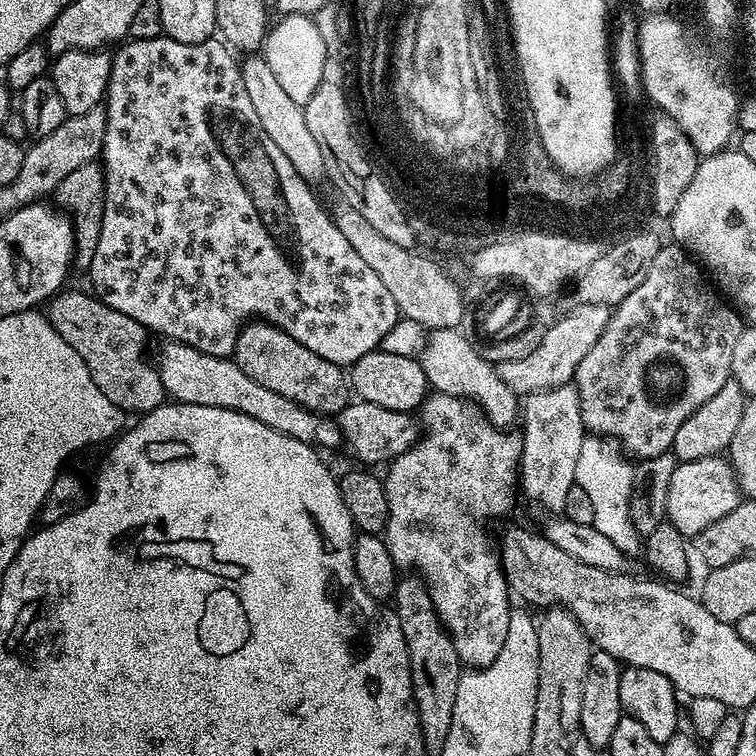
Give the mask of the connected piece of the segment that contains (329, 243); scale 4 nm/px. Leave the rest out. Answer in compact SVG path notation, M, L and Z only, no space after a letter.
M163 34L149 40L131 40L121 43L111 53L108 95L102 105L106 114L106 138L100 151L104 170L104 209L98 250L94 250L94 258L86 269L86 276L92 279L91 291L106 306L140 322L149 333L168 336L164 338L211 356L231 357L236 351L240 329L249 322L263 322L281 328L290 334L290 338L302 342L306 350L314 350L318 358L326 358L326 362L341 366L350 366L358 362L362 354L377 351L386 334L402 317L400 307L394 302L394 294L386 290L382 278L378 278L378 274L374 274L374 270L370 270L366 261L354 251L354 246L346 242L342 230L338 230L326 208L324 212L315 194L308 189L311 188L309 181L300 177L298 170L290 166L290 158L286 158L286 154L282 154L270 139L270 134L262 130L262 121L246 94L246 82L242 82L240 64L235 60L233 49L216 38L197 44L171 40Z

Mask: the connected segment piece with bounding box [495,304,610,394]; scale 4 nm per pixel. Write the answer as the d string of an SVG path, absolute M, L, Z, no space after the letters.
M580 304L569 316L550 323L544 329L544 337L530 354L522 358L510 358L510 362L495 365L497 374L510 390L517 394L541 392L547 388L556 388L559 384L569 383L576 375L578 362L586 356L586 350L598 342L602 330L606 330L610 315L609 305Z

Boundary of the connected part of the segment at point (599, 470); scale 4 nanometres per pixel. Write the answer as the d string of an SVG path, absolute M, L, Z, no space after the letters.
M595 434L585 435L582 442L582 450L578 450L578 466L576 467L576 482L590 494L590 502L594 502L593 526L618 550L626 554L639 553L642 548L642 537L637 532L632 515L630 514L630 502L632 501L632 490L636 486L636 469L633 461L627 455L622 454L611 439L601 438Z

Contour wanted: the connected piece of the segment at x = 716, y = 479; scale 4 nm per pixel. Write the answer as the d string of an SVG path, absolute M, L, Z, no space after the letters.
M723 455L710 458L698 458L677 463L674 474L670 476L670 494L666 520L674 525L685 538L694 538L710 522L726 518L734 506L742 499L739 484L736 483L736 472Z

